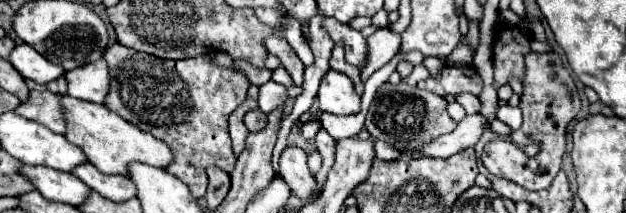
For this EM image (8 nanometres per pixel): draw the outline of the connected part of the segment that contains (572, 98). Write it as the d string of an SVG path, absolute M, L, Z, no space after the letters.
M529 53L525 57L527 65L527 77L523 81L523 95L521 95L521 111L523 111L523 125L519 131L511 135L511 141L515 145L539 145L537 157L523 157L523 159L495 159L493 143L485 147L483 151L483 165L499 175L507 177L515 183L519 183L525 189L547 189L555 175L561 169L561 159L565 153L565 129L569 121L577 117L581 111L581 99L575 87L575 81L571 79L567 67L563 65L561 57L557 53Z

